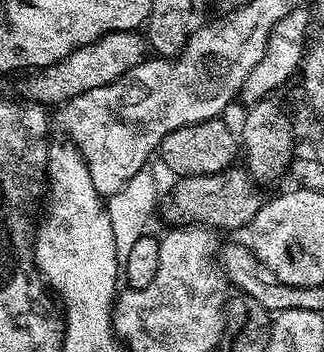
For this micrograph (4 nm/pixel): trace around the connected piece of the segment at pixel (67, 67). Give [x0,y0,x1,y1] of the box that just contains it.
[30,31,148,106]

